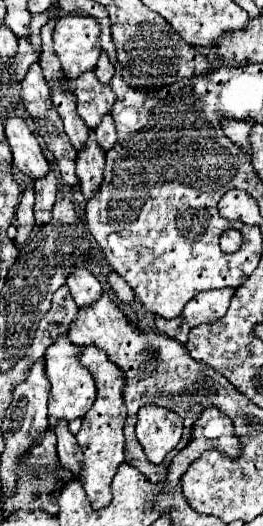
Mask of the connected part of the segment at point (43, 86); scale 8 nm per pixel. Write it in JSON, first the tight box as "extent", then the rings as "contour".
{"extent":[20,64,78,186],"contour":[[[32,64],[32,66],[28,68],[28,74],[26,74],[26,78],[20,82],[20,86],[22,86],[22,92],[20,92],[22,104],[24,104],[24,108],[30,112],[38,136],[42,138],[42,142],[46,144],[46,148],[48,148],[48,150],[52,152],[52,156],[56,158],[62,184],[74,186],[74,184],[78,182],[78,178],[76,178],[76,174],[74,174],[74,168],[76,168],[76,160],[74,160],[76,150],[70,146],[70,140],[68,140],[68,136],[64,134],[62,120],[60,120],[60,116],[58,116],[58,112],[56,112],[56,108],[54,108],[54,104],[52,104],[52,100],[50,100],[50,90],[48,90],[48,84],[46,84],[46,80],[44,80],[44,76],[42,76],[40,64]]]}

